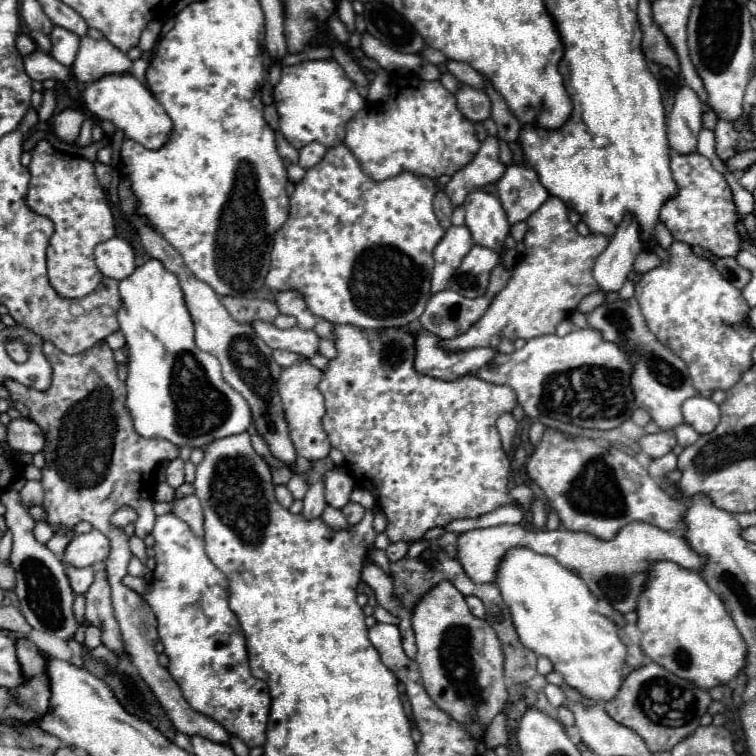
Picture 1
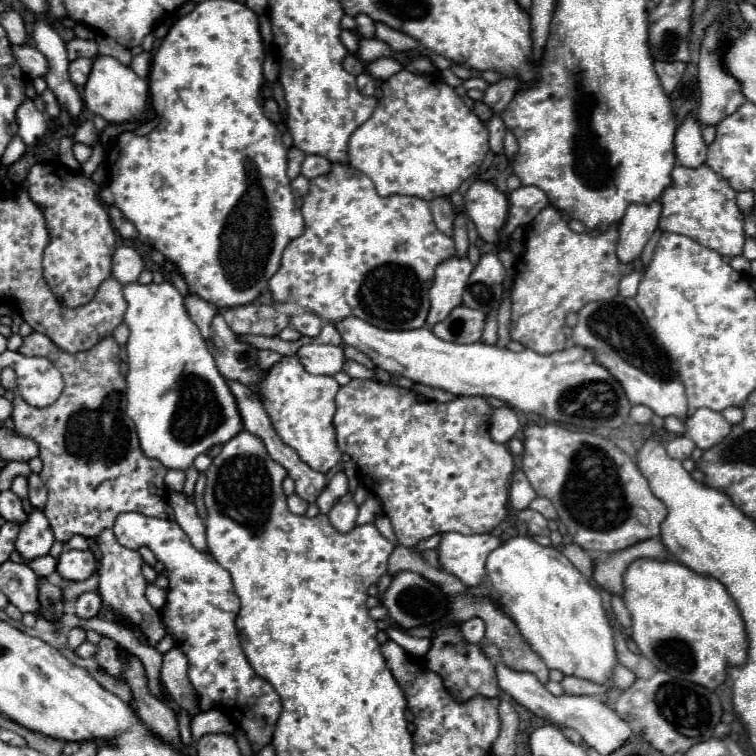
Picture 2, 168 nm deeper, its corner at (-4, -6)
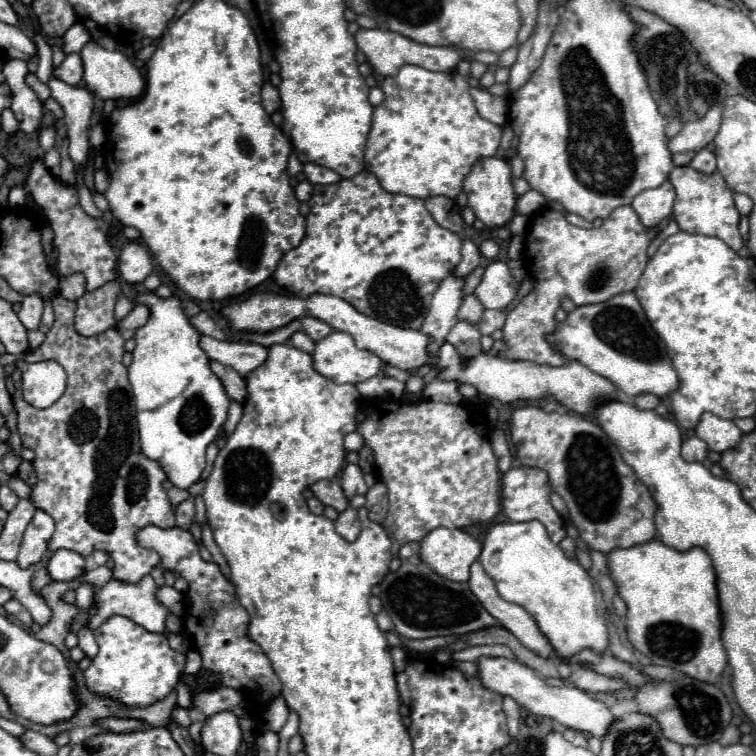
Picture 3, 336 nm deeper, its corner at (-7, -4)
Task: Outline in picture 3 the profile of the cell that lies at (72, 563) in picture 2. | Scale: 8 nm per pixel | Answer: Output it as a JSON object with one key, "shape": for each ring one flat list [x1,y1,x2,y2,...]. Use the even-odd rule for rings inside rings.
{"shape":[[60,549,52,553,46,569,54,581,72,581,84,575,84,557,76,551]]}

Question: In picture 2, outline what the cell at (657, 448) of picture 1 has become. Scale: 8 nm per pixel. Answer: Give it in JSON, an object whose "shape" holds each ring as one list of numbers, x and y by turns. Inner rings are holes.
{"shape":[[675,437,673,441,667,443,667,453,669,457,677,459,677,461,685,461,691,457,695,449,695,443,689,439,689,437]]}

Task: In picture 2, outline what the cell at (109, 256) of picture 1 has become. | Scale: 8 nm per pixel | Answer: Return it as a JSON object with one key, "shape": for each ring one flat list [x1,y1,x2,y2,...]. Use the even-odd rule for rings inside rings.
{"shape":[[119,247,113,255,113,277,121,281,123,285,127,283,137,283,141,271,143,271,143,259,133,247]]}

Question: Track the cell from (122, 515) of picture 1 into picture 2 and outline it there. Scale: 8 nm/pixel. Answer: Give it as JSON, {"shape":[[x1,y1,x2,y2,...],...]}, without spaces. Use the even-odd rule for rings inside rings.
{"shape":[[121,513,113,531,123,547,132,550,149,547,157,561,165,565,169,589,161,617,167,633,173,635,175,645,189,659,189,679,197,691,199,707,201,711,207,711,221,703,221,709,237,713,237,725,247,733,253,751,257,753,273,737,275,723,281,715,281,699,273,685,253,671,241,649,235,629,235,617,241,605,233,591,231,575,211,553,197,551,175,521]]}

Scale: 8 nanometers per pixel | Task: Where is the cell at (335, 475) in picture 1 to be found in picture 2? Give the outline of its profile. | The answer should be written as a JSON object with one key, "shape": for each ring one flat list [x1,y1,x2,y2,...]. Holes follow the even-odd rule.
{"shape":[[345,495,339,499,339,503,329,511,329,521,339,533,349,533,355,527,357,519,357,505,351,495]]}

